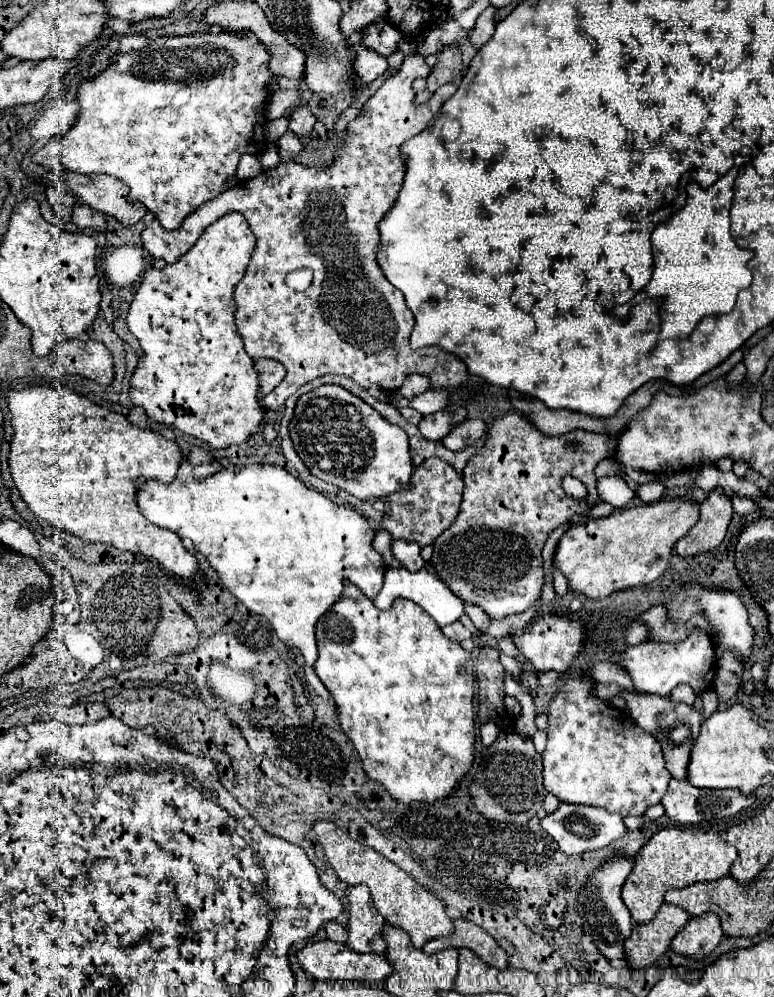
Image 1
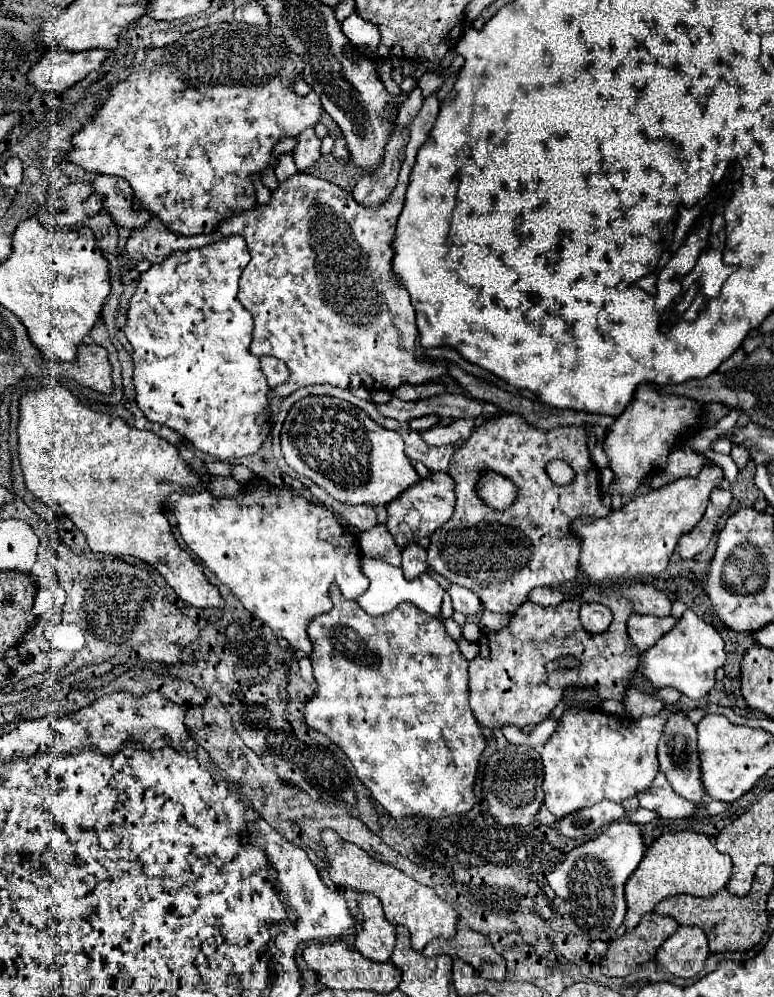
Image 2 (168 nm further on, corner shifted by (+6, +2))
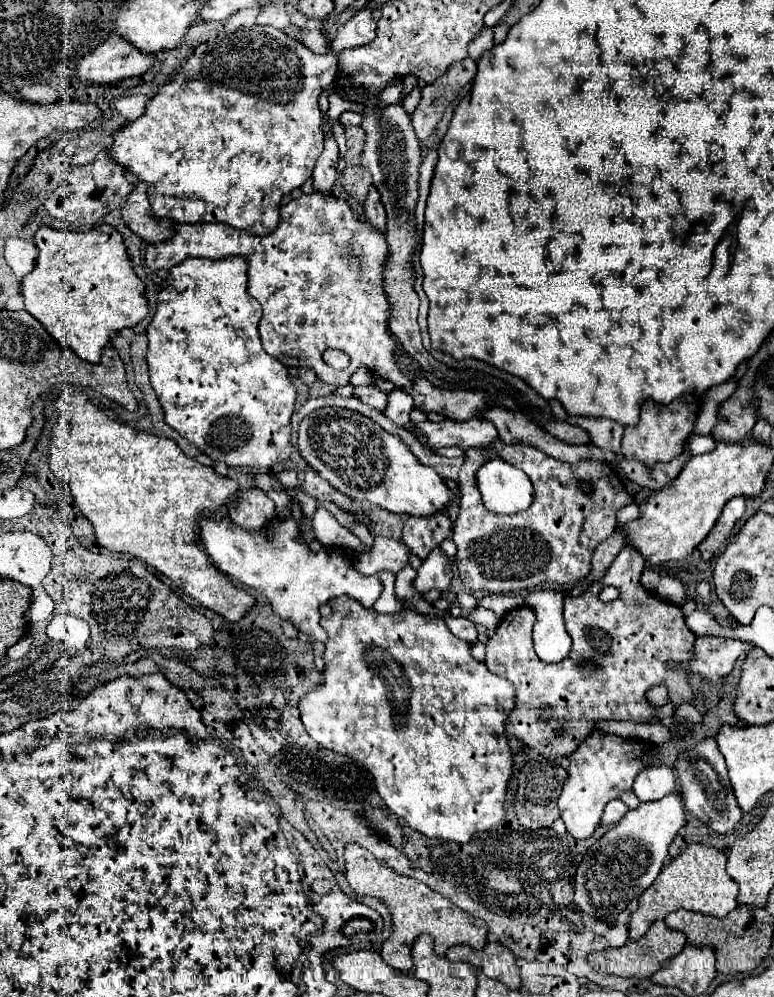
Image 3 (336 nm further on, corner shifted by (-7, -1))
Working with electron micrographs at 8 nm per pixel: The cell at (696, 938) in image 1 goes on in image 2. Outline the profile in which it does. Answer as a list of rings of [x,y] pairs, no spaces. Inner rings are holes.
[[[680,926],[666,942],[660,946],[656,960],[664,970],[680,976],[692,978],[702,968],[710,954],[706,934],[698,926]]]

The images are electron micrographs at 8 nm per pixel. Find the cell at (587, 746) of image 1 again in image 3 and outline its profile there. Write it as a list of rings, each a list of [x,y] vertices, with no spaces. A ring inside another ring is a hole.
[[[595,731],[587,737],[573,755],[569,755],[569,777],[563,785],[563,793],[559,797],[561,819],[567,825],[567,831],[575,839],[589,839],[595,829],[601,825],[601,815],[605,805],[611,799],[617,799],[625,789],[633,787],[633,781],[639,771],[645,769],[645,763],[651,759],[655,745],[649,741],[631,741],[619,735],[605,735]]]

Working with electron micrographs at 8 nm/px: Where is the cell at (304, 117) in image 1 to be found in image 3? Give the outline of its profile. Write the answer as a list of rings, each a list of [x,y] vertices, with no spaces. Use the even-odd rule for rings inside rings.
[[[325,139],[325,149],[321,157],[317,159],[315,171],[313,171],[313,189],[321,195],[333,195],[333,185],[337,181],[335,167],[339,163],[339,147],[335,141]]]

